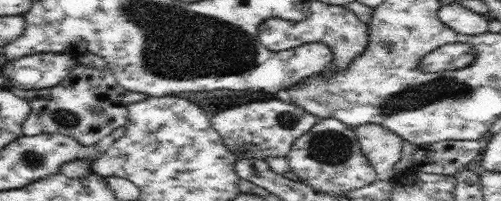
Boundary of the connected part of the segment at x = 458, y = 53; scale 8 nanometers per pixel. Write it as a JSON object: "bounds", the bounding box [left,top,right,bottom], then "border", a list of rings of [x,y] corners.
{"bounds":[419,43,476,73],"border":[[[446,43],[419,60],[419,70],[438,73],[467,68],[476,60],[476,49],[471,44]]]}

